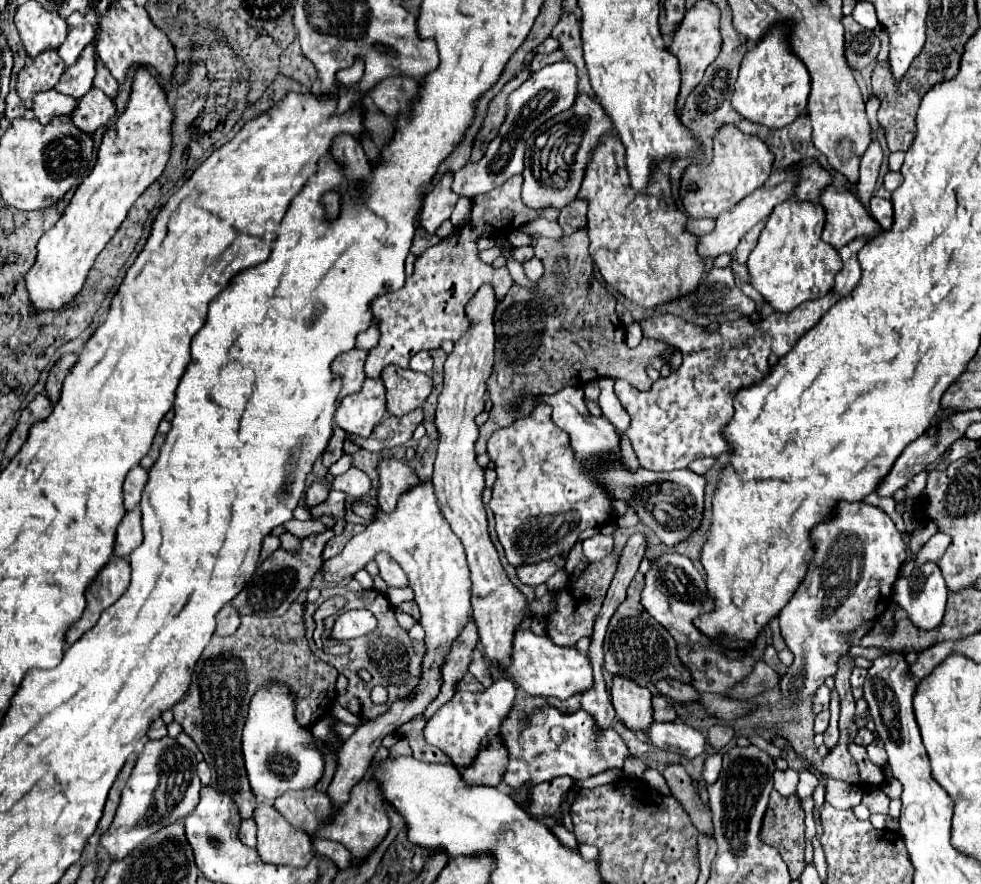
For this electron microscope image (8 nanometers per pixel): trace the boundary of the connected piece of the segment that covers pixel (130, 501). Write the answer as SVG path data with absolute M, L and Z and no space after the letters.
M134 466L128 472L124 480L124 508L126 510L134 510L140 504L140 496L142 496L146 482L148 482L148 470Z

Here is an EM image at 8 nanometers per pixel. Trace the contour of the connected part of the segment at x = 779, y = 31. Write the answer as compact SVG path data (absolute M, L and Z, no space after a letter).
M776 24L746 52L732 96L732 106L738 114L768 128L784 128L792 124L806 108L810 94L810 74L804 62L792 52L788 38L790 30L784 28L784 24Z

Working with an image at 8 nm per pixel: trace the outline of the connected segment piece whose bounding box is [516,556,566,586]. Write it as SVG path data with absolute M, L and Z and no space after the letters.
M556 556L556 558L550 558L550 560L538 562L538 564L518 566L518 568L516 568L516 574L518 574L518 578L520 578L522 584L538 586L538 584L544 584L554 572L562 570L564 564L566 564L564 558L562 558L562 556Z

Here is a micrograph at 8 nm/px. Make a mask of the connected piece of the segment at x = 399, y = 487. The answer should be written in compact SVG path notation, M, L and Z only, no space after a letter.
M396 458L380 460L378 464L378 504L384 512L392 512L396 508L398 498L416 486L420 478L408 462L400 462Z

